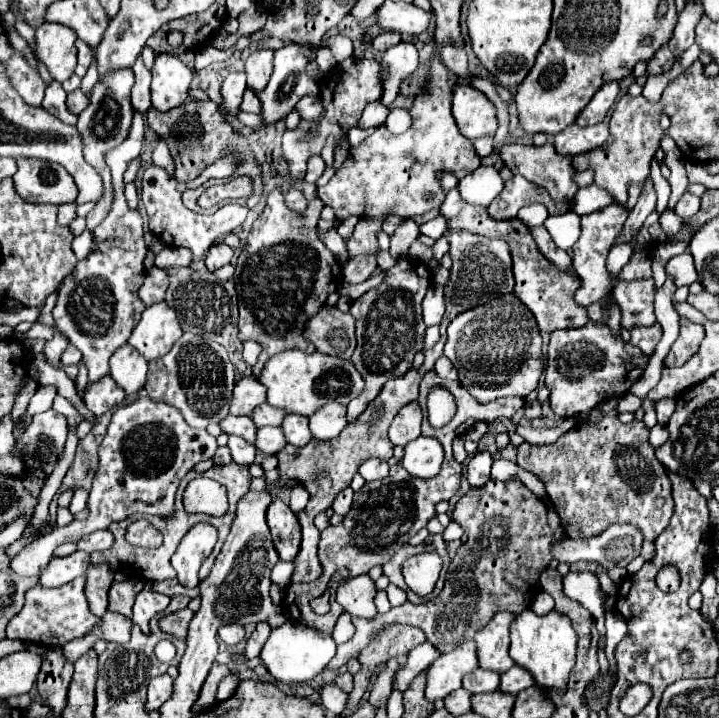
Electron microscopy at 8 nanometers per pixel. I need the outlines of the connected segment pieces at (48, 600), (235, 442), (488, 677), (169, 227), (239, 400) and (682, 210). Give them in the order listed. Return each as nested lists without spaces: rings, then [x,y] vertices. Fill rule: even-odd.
[[[80,576],[58,588],[44,588],[38,584],[32,590],[28,590],[26,604],[20,610],[20,614],[16,614],[16,618],[10,620],[6,636],[12,640],[34,642],[46,648],[62,648],[68,640],[80,638],[86,632],[90,632],[100,618],[88,610],[88,600],[84,596],[84,582],[86,576]]]
[[[230,436],[228,448],[230,448],[232,460],[236,464],[252,464],[254,462],[254,456],[256,456],[254,444],[250,444],[250,442],[246,442],[246,440],[238,438],[238,436]]]
[[[474,670],[470,674],[464,676],[462,680],[462,688],[466,688],[472,694],[480,694],[480,692],[494,692],[498,690],[498,682],[500,682],[500,674],[494,674],[490,670]]]
[[[150,164],[142,174],[142,202],[144,202],[146,214],[148,214],[148,228],[166,246],[188,248],[192,252],[192,264],[198,264],[212,244],[216,244],[228,232],[232,232],[234,228],[244,224],[244,220],[248,216],[248,206],[222,206],[220,210],[216,210],[210,216],[196,214],[182,204],[184,184],[178,184],[176,180],[162,182],[162,178],[168,178],[168,174],[164,168],[160,168],[156,164]]]
[[[244,376],[236,382],[230,414],[234,416],[250,416],[252,410],[266,400],[266,388],[256,382],[256,376]]]
[[[686,192],[686,194],[680,198],[680,202],[676,204],[676,210],[674,210],[674,212],[676,212],[682,220],[686,220],[686,218],[692,218],[698,210],[700,210],[700,198],[694,196],[694,194],[690,194],[690,192]]]

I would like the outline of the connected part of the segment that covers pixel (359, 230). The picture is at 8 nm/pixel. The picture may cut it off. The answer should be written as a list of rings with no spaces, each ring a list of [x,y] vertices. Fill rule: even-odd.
[[[382,216],[382,218],[360,218],[360,222],[356,224],[352,236],[346,238],[348,252],[352,256],[358,256],[358,254],[374,254],[378,250],[376,232],[382,230],[384,220],[386,220],[386,216]]]

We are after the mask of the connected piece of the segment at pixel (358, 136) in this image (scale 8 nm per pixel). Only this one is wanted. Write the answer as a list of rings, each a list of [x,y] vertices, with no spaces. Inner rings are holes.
[[[358,127],[351,128],[348,131],[347,138],[350,143],[360,143],[364,141],[369,135],[371,135],[374,130],[378,127],[370,128],[368,130],[362,130]]]

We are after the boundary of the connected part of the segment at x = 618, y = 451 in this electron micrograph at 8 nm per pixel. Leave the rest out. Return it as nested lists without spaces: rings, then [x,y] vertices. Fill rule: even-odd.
[[[612,398],[598,406],[604,412],[602,422],[578,422],[554,444],[532,446],[522,442],[516,462],[544,482],[548,498],[560,516],[560,526],[570,538],[590,538],[614,522],[630,522],[642,530],[644,540],[656,540],[674,514],[672,484],[654,454],[654,446],[648,442],[644,422],[622,424],[616,402]]]

